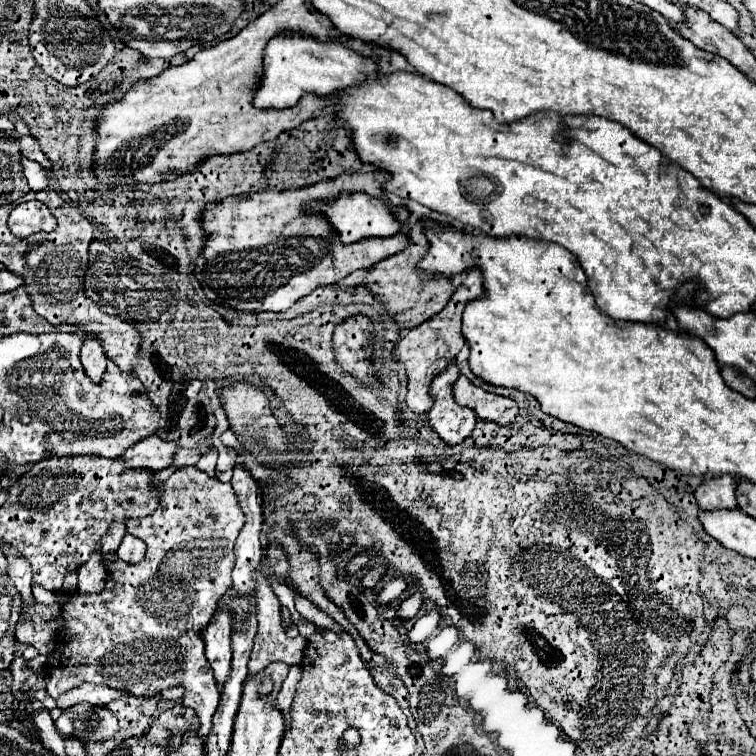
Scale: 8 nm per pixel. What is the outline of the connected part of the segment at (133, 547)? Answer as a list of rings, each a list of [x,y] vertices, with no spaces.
[[[125,533],[123,541],[121,541],[119,549],[117,549],[117,555],[127,563],[139,563],[145,557],[145,545],[143,545],[141,539],[133,537],[131,533]]]

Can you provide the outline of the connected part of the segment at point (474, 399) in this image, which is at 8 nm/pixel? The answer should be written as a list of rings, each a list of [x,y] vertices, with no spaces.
[[[465,375],[453,383],[455,401],[461,407],[475,411],[477,419],[495,421],[497,425],[509,425],[517,417],[517,403],[507,397],[485,393],[481,387],[475,387]]]

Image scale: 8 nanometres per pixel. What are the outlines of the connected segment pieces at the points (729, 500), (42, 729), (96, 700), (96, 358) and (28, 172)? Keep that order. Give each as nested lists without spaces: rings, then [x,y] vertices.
[[[731,475],[727,477],[711,477],[705,483],[701,483],[693,495],[697,499],[697,505],[705,511],[713,509],[735,509],[735,479]]]
[[[41,711],[33,717],[39,735],[43,737],[43,745],[49,747],[51,751],[57,751],[57,755],[65,755],[65,743],[63,743],[63,735],[53,727],[53,721],[49,719],[47,711]]]
[[[83,683],[79,687],[69,689],[67,693],[57,697],[57,707],[61,711],[67,711],[71,707],[75,707],[77,703],[89,703],[93,707],[105,707],[107,703],[115,701],[123,697],[123,691],[111,689],[111,687],[103,687],[103,685],[91,685],[91,683]]]
[[[85,337],[83,349],[81,349],[81,363],[83,363],[87,377],[99,385],[103,381],[103,373],[107,367],[107,357],[103,355],[103,347],[99,339]]]
[[[21,157],[21,165],[23,165],[25,177],[27,177],[27,181],[29,181],[29,187],[31,187],[33,191],[41,191],[41,189],[47,187],[49,179],[45,177],[43,167],[39,167],[37,163],[33,163],[33,161],[25,159],[25,157]]]

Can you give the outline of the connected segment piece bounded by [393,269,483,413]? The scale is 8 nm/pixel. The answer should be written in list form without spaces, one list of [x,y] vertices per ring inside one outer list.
[[[471,269],[471,273],[467,273],[467,277],[461,281],[461,285],[457,287],[457,291],[453,293],[453,299],[449,299],[449,303],[443,307],[441,313],[437,313],[435,317],[431,317],[427,323],[407,331],[405,337],[401,337],[393,349],[393,359],[397,359],[399,363],[403,363],[405,371],[407,371],[407,397],[405,403],[413,413],[429,413],[433,399],[429,395],[429,387],[431,381],[443,373],[443,369],[447,369],[447,365],[457,357],[457,353],[463,349],[465,339],[461,335],[461,313],[465,309],[465,305],[471,299],[477,299],[483,295],[483,277],[479,269]]]

